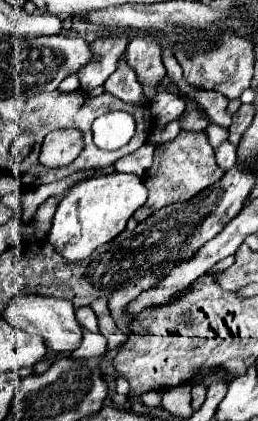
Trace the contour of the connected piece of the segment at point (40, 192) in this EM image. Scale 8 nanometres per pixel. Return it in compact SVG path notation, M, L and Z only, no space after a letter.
M77 171L57 183L49 183L49 185L39 185L35 189L27 189L23 191L21 199L23 199L23 215L27 215L27 219L33 217L33 213L37 211L37 207L47 199L47 197L53 197L57 193L65 193L75 181L81 181L83 179L83 173Z

